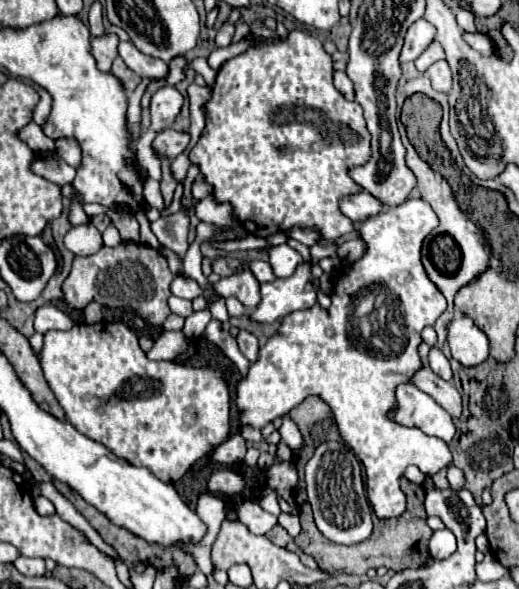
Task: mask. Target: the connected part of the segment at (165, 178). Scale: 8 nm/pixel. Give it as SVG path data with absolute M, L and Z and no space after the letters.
M153 150L154 154L158 156L162 162L162 194L164 194L164 204L168 206L170 200L172 200L172 194L174 194L174 188L176 188L176 182L172 180L172 174L170 172L170 163L162 155L159 155Z

